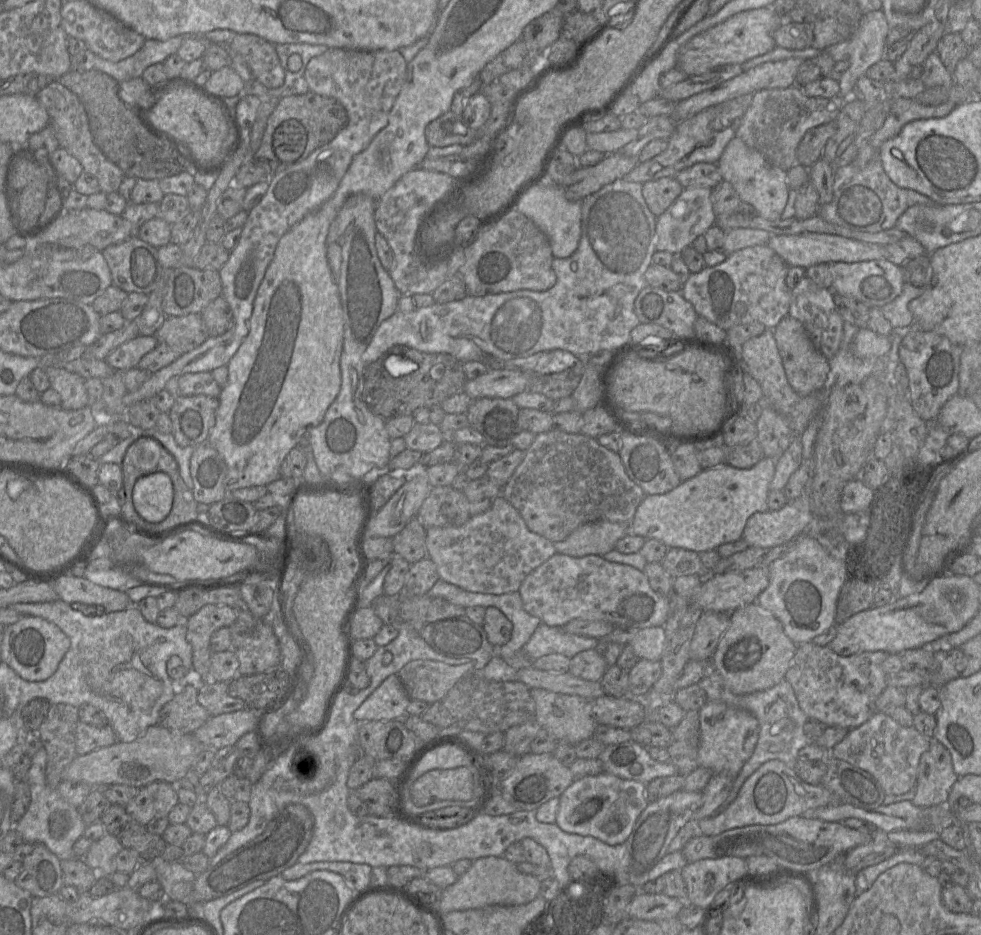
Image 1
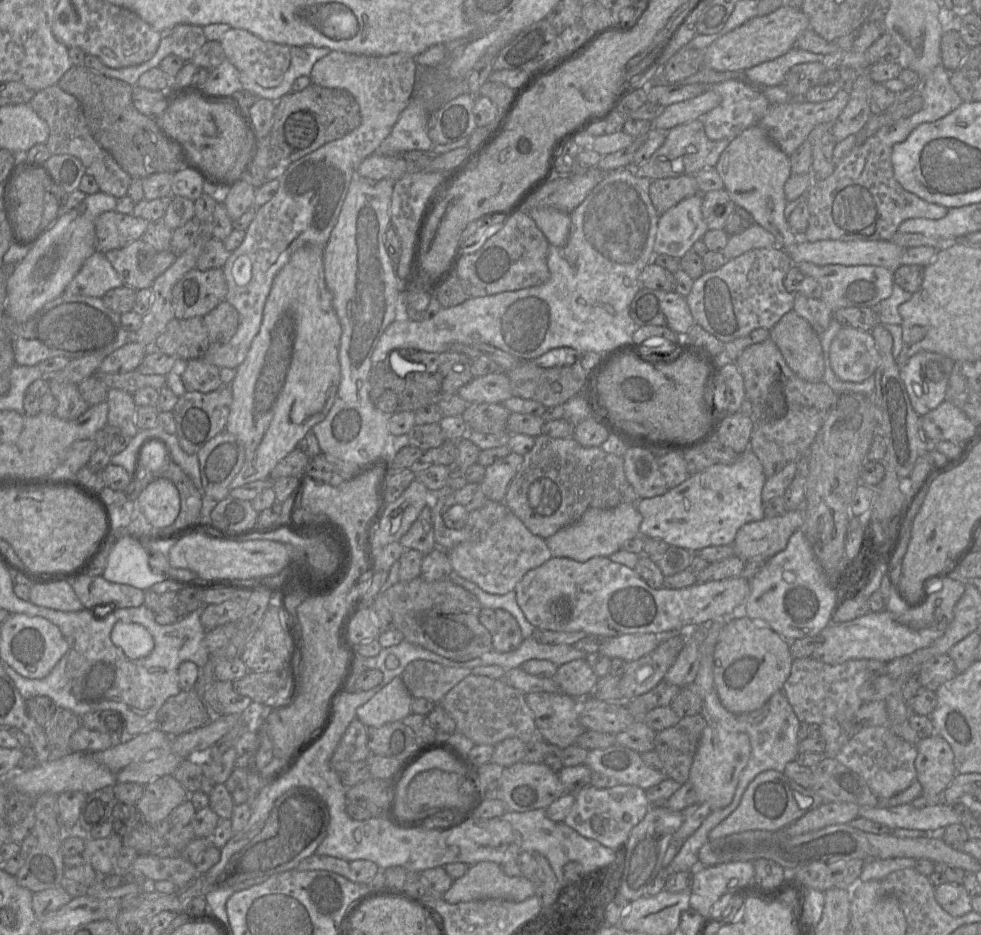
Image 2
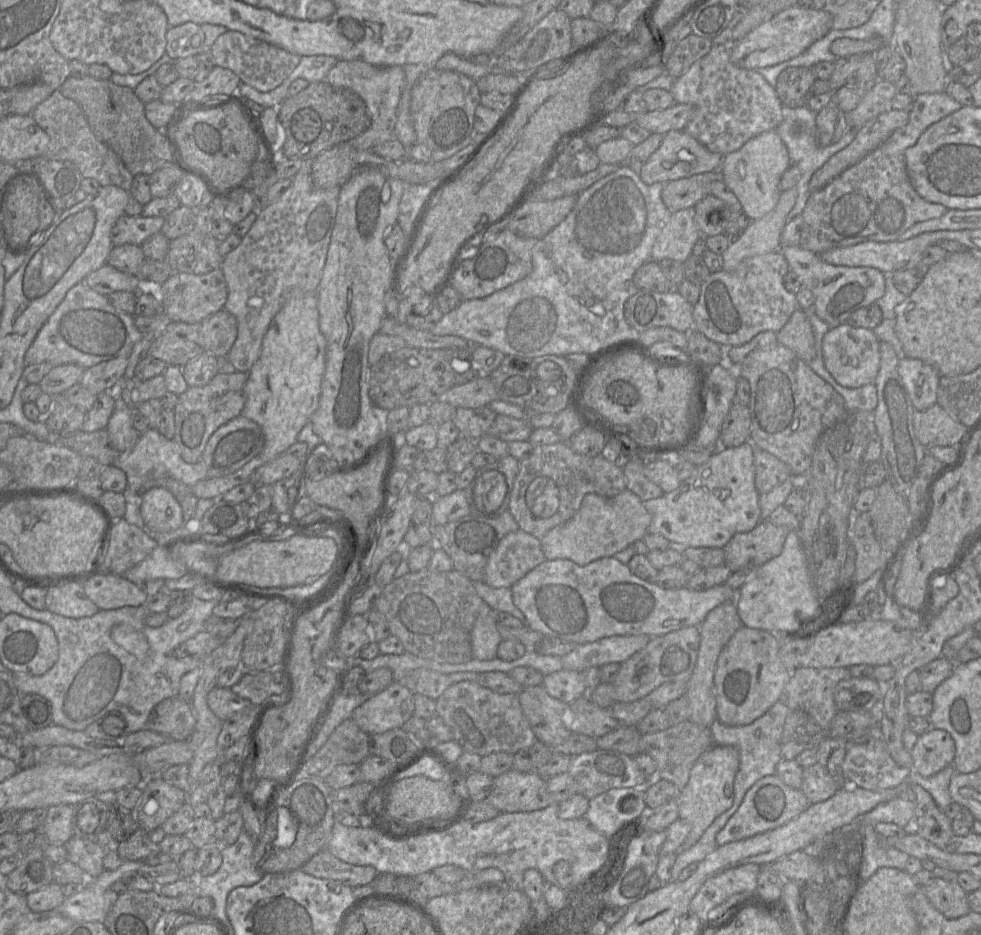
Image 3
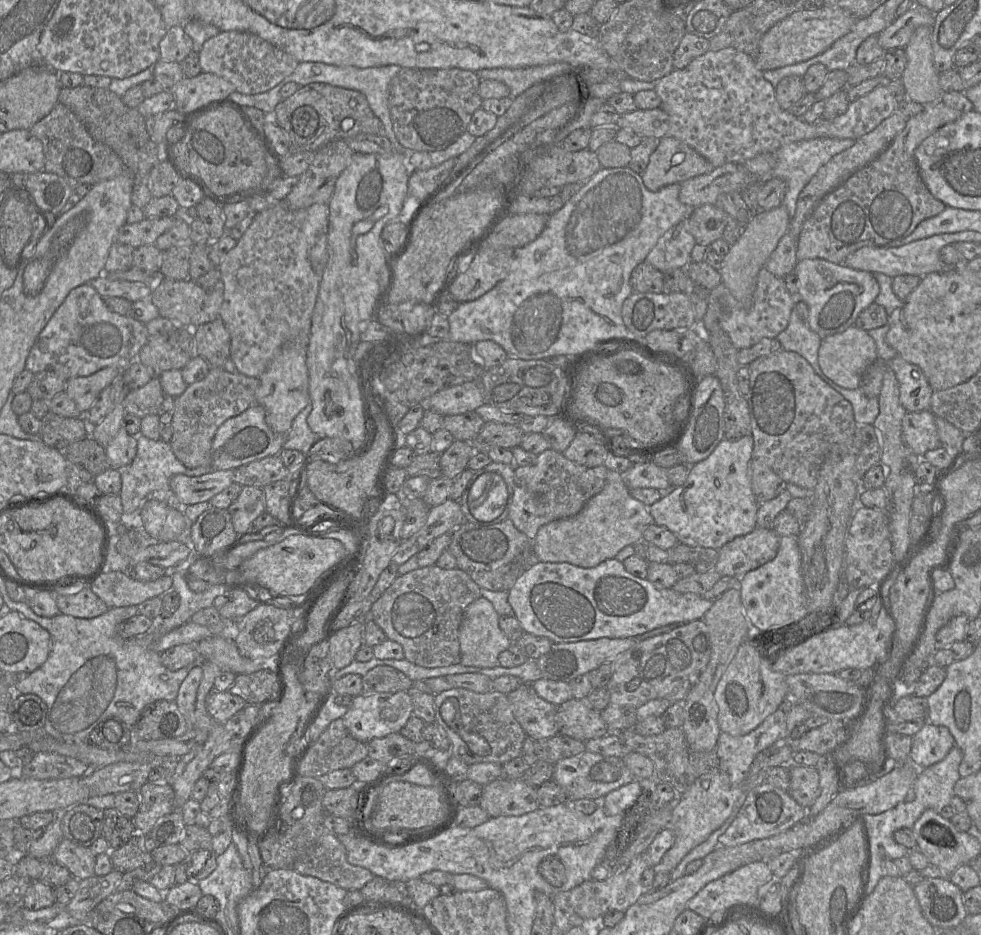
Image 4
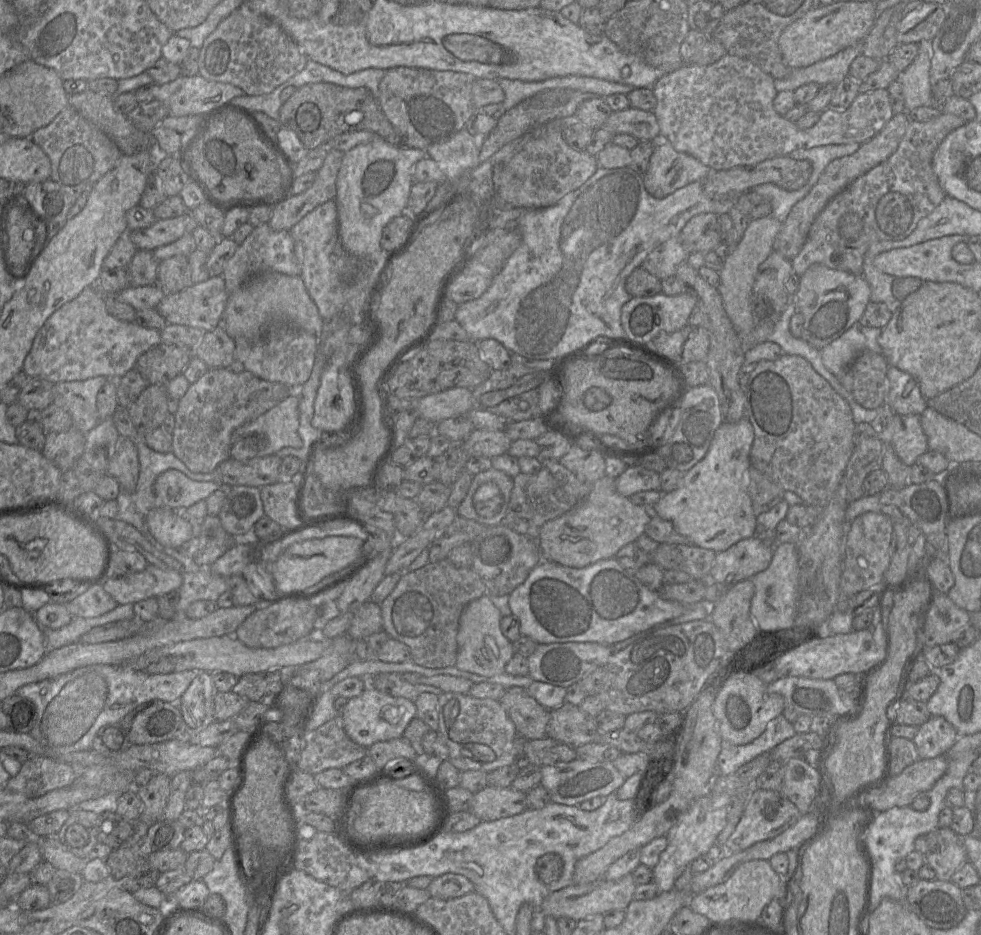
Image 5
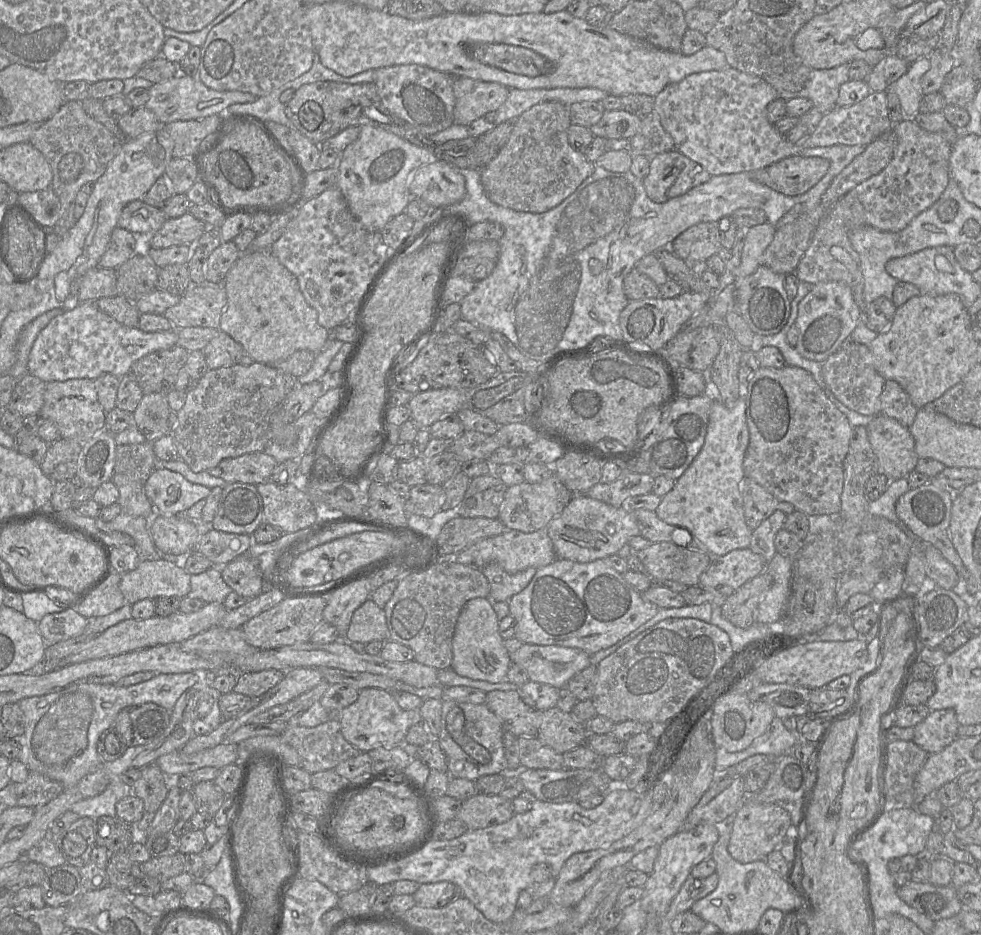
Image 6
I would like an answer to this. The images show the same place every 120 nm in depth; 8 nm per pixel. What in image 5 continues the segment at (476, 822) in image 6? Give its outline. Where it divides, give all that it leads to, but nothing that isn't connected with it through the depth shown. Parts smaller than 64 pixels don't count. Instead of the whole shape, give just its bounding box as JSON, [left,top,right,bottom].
[470,786,527,821]

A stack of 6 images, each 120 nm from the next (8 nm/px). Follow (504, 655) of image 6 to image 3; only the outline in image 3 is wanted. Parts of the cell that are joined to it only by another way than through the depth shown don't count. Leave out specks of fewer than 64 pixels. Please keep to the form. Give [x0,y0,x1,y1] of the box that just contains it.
[471,602,502,660]

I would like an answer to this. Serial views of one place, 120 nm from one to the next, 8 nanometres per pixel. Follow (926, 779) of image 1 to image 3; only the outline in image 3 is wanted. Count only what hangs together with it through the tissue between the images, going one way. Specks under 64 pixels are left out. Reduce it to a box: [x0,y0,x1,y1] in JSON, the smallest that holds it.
[911,727,956,778]

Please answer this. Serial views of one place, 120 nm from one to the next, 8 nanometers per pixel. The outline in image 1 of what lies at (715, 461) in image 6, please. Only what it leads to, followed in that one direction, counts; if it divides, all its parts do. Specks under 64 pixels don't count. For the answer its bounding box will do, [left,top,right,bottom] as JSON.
[629,457,775,553]

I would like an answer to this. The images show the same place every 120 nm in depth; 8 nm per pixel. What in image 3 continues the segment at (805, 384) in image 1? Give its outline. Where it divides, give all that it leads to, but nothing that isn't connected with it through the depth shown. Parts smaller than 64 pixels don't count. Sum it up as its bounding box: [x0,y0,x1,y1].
[776,309,816,362]

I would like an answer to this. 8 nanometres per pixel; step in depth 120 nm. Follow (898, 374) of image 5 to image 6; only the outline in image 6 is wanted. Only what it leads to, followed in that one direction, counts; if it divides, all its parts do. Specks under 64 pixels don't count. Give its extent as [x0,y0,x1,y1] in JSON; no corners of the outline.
[880,380,918,427]

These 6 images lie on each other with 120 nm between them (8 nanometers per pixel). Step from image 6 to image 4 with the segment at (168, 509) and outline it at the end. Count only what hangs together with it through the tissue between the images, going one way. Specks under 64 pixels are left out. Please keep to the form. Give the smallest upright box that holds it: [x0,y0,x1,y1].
[169,470,235,507]

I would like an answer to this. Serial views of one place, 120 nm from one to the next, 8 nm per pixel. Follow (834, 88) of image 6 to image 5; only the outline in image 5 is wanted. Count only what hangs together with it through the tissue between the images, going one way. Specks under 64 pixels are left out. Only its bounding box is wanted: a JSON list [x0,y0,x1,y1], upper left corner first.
[774,43,863,92]

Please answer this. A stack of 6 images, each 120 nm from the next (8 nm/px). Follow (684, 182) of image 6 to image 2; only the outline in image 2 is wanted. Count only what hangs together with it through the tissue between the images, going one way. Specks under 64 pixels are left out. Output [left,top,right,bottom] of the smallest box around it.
[634,119,732,180]

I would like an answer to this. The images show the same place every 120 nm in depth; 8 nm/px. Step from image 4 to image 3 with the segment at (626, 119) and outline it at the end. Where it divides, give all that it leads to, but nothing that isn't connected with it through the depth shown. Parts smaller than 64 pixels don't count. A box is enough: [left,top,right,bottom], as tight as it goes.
[636,103,694,135]

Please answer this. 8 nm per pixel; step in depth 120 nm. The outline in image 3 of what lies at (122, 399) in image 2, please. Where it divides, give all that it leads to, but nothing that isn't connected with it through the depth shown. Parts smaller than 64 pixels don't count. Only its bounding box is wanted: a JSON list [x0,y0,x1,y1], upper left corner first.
[106,399,140,453]

